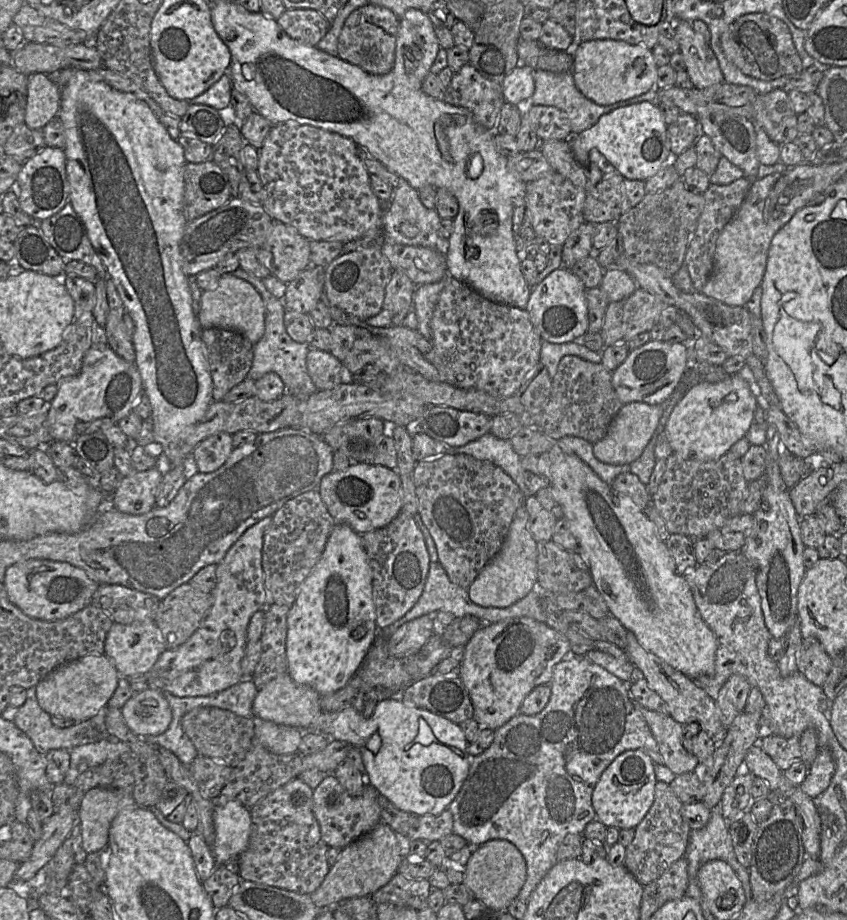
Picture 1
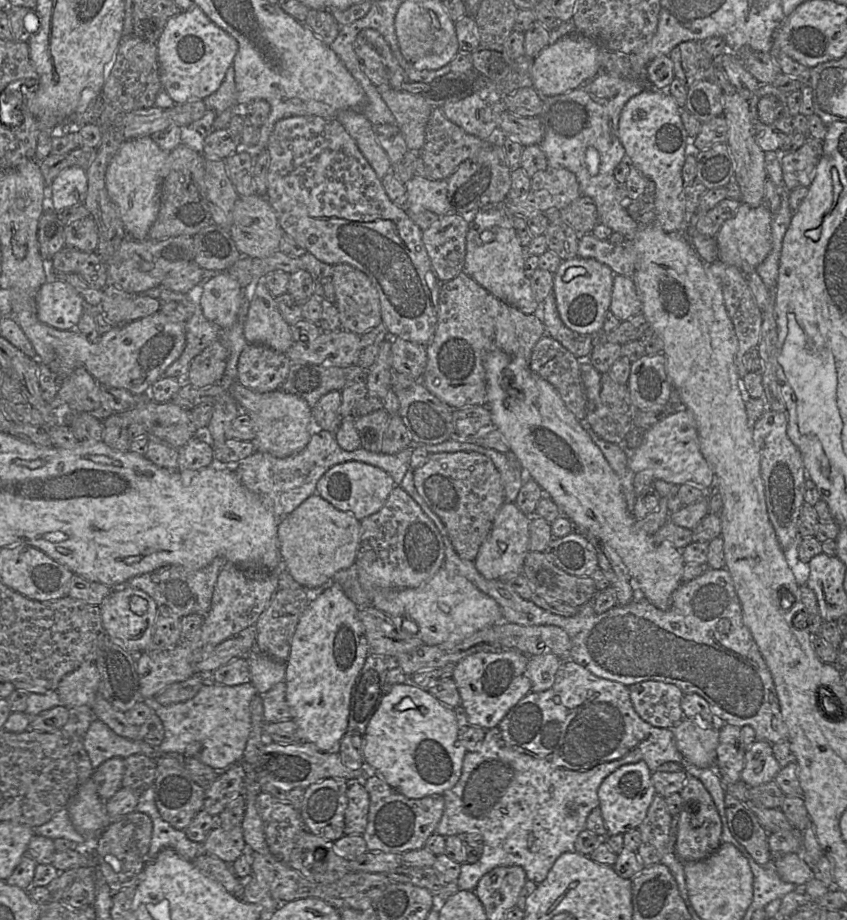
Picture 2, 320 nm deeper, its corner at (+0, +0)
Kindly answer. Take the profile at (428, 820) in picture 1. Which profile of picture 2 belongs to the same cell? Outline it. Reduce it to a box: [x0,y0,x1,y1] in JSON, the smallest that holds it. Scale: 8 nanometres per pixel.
[356,773,445,854]

